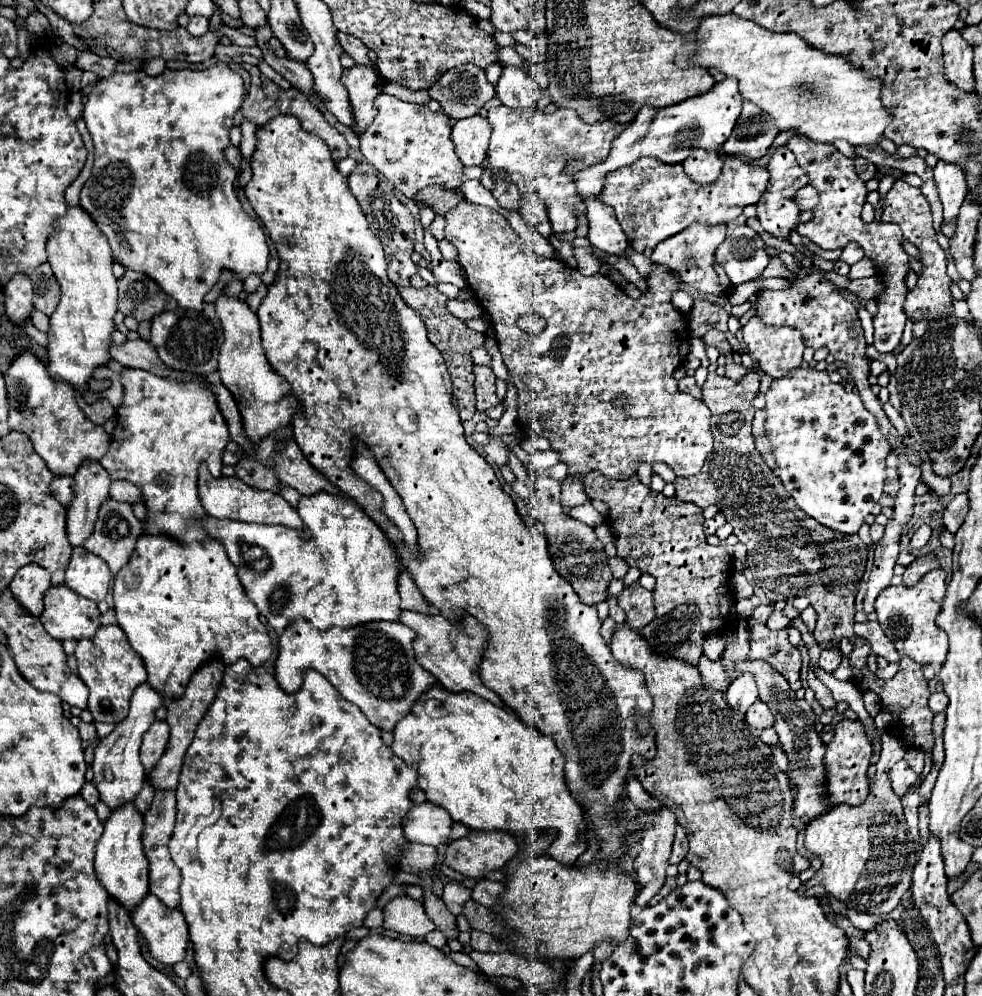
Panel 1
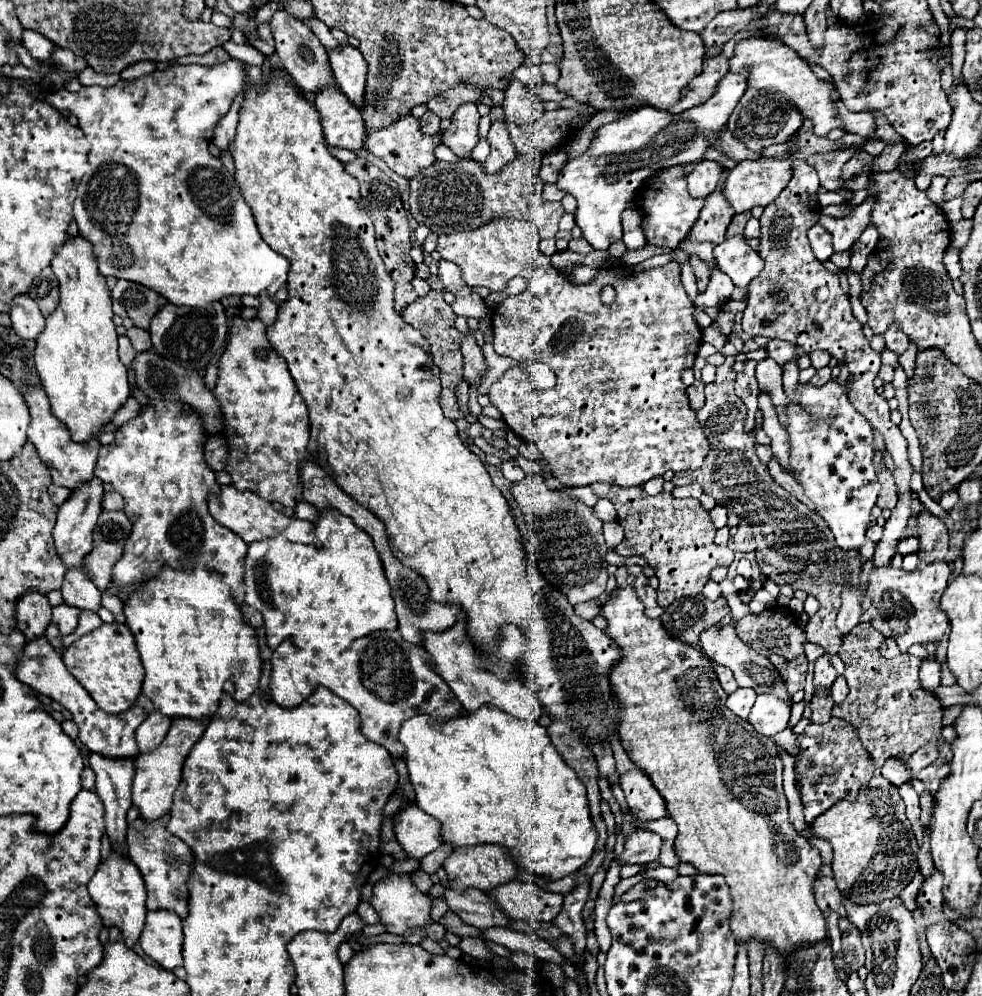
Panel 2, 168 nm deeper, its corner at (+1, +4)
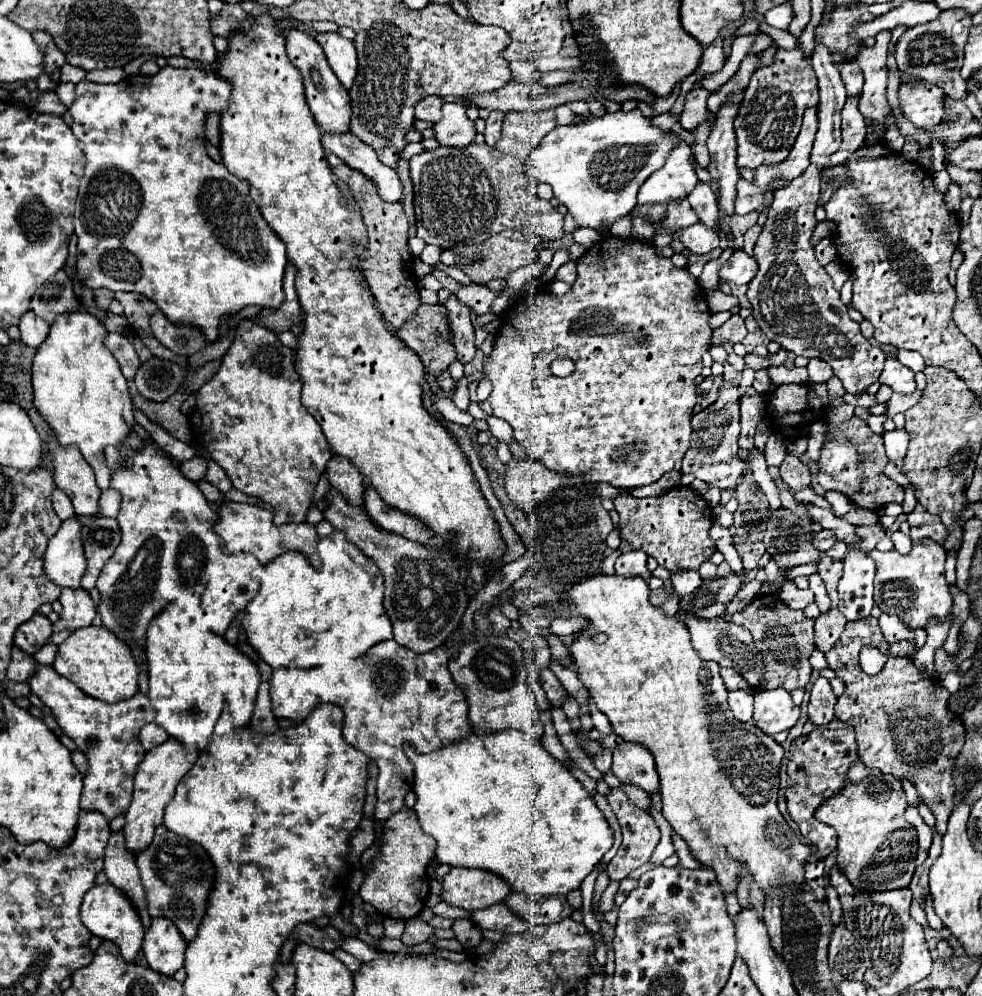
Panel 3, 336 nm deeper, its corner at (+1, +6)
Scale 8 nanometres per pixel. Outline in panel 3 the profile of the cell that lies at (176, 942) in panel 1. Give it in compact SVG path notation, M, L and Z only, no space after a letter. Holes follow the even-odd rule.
M154 918L150 930L144 936L142 950L146 954L148 966L154 972L174 976L176 970L184 966L186 946L186 940L182 938L182 934L178 934L178 928L172 922Z

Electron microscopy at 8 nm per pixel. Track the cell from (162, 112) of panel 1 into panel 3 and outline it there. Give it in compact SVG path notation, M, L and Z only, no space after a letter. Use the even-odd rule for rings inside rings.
M164 66L156 76L138 76L138 80L134 78L126 78L122 82L116 82L116 84L94 84L94 82L88 82L88 80L82 80L76 84L76 100L74 104L70 106L70 114L74 118L74 124L72 124L72 132L74 136L82 142L82 148L84 148L84 156L86 156L86 166L84 166L84 174L80 178L80 192L78 192L78 202L76 202L76 214L74 214L74 226L76 226L76 236L78 236L78 278L80 282L90 288L90 290L96 290L96 288L106 288L106 290L112 290L112 292L118 292L118 290L124 290L124 292L136 292L136 294L142 294L146 298L150 298L158 310L172 322L172 324L186 324L186 326L196 326L206 342L214 342L218 336L220 336L220 322L222 322L222 316L232 316L236 312L240 312L244 306L260 306L260 308L270 308L270 310L276 310L280 308L280 304L284 302L284 292L282 292L282 276L284 276L284 268L286 268L286 246L282 244L282 240L274 234L274 230L268 226L268 222L262 218L260 214L260 208L258 204L254 204L254 200L250 198L250 184L246 180L240 180L236 178L234 174L230 174L226 170L226 166L222 162L214 162L206 150L204 150L204 142L206 142L206 136L204 136L204 122L206 122L206 116L210 110L214 112L222 112L226 110L228 106L228 100L230 100L230 90L232 86L226 82L226 80L220 80L214 72L202 72L198 68L170 68L170 66Z

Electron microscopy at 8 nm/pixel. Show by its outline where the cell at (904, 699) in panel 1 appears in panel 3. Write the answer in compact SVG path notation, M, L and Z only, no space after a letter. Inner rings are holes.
M872 616L848 622L838 642L826 652L828 668L846 684L844 694L836 702L836 720L856 730L856 750L868 768L914 784L920 800L936 816L936 832L944 836L948 818L954 810L952 766L962 750L966 728L960 716L950 714L950 692L938 680L924 676L914 666L912 658L890 656L880 674L868 676L858 662L860 648L866 644L876 646L884 654L888 652L888 642L882 638L878 620Z

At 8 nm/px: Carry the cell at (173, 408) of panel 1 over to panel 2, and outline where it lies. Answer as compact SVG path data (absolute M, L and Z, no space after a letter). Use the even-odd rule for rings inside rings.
M150 400L136 418L116 430L112 444L100 448L96 476L124 496L124 512L132 522L132 534L126 540L124 556L114 566L112 578L118 584L120 600L126 600L138 582L148 580L162 562L168 562L172 568L192 564L218 570L224 574L234 600L242 604L242 558L246 556L246 542L230 528L222 528L208 512L208 494L218 492L220 484L204 460L204 446L206 428L198 412L186 410L186 404L180 400ZM168 486L174 488L174 494L166 490ZM142 538L148 546L136 556L132 550Z

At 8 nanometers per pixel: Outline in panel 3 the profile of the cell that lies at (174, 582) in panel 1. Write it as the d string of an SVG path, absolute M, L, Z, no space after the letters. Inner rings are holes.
M192 588L174 604L170 604L154 620L154 624L150 624L146 636L150 678L148 696L156 710L154 722L186 750L196 750L198 754L206 750L216 720L220 718L226 704L232 708L236 728L242 728L250 722L260 686L256 664L230 646L222 636L212 634L206 628L210 628L210 624L212 612L206 610L204 600L198 596L196 588Z

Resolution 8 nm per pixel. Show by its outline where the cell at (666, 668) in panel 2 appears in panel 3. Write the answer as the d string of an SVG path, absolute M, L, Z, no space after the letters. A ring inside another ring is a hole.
M594 574L590 578L586 578L584 582L578 582L574 584L570 590L568 590L568 602L574 604L574 610L572 610L572 616L580 616L580 618L586 618L588 620L588 630L582 632L572 644L570 644L570 654L574 658L574 664L578 668L578 678L580 682L590 688L592 692L592 698L596 702L596 706L600 708L600 712L604 712L614 728L614 732L624 738L624 740L632 740L632 742L640 742L644 744L648 750L652 750L654 754L654 760L656 760L656 770L660 774L660 794L662 794L662 800L664 800L664 808L662 808L662 814L666 816L666 820L670 822L670 826L688 842L692 854L708 868L714 868L714 872L718 874L718 880L720 880L720 886L722 886L722 892L724 894L730 894L736 890L736 884L738 884L738 870L742 866L748 866L748 870L752 872L752 878L754 882L760 884L760 888L766 892L770 890L770 882L778 880L778 882L784 882L782 884L782 892L786 890L792 890L792 888L802 888L804 886L804 864L810 856L810 846L802 844L796 834L792 832L792 828L786 824L786 820L782 818L782 814L778 812L778 806L776 806L776 798L778 798L778 770L780 770L780 762L782 762L782 756L784 756L784 750L782 746L772 740L768 734L764 734L762 730L758 730L756 726L750 726L750 724L742 724L734 718L732 710L728 708L728 702L726 702L726 696L728 696L728 690L724 688L724 682L720 678L720 666L716 662L706 662L698 656L698 652L692 648L690 644L690 634L686 630L686 626L678 620L678 618L670 618L664 614L664 610L656 608L654 604L650 604L650 588L646 584L644 578L636 576L636 578L624 578L624 576L606 576L606 574ZM596 634L606 634L608 640L606 642L594 642L594 636Z

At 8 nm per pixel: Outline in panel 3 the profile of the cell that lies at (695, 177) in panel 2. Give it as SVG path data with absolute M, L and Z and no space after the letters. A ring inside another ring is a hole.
M700 182L700 184L688 194L688 200L690 200L694 212L698 214L698 220L700 220L706 228L718 230L718 202L716 202L716 196L714 196L710 184Z

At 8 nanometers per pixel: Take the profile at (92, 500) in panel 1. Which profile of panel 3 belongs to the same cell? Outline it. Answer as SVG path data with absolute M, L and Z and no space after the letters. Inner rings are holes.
M76 518L62 522L60 530L50 538L44 554L44 572L60 588L80 588L80 578L86 570L86 558L82 558L80 524Z

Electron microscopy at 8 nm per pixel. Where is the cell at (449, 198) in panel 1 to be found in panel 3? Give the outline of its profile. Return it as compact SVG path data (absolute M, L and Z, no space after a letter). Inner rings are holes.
M554 110L534 114L506 114L502 136L496 146L466 146L424 150L410 160L414 182L414 210L418 236L442 250L454 246L482 244L502 230L532 232L558 240L562 236L562 214L550 202L536 196L536 184L526 178L524 162L530 150L556 126Z

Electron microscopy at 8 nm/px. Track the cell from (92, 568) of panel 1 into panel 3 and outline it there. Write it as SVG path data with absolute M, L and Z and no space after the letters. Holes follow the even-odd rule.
M62 590L60 594L62 612L58 622L54 624L54 632L60 630L78 630L92 624L96 616L96 606L86 590Z

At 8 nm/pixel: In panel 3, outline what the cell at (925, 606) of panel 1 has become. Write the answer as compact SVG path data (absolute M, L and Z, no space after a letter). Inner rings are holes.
M918 540L912 542L912 550L908 554L898 554L896 550L890 552L880 552L880 550L872 550L868 554L874 562L876 562L876 578L874 578L874 602L880 606L882 612L886 614L894 614L894 610L906 610L900 612L898 618L908 624L912 630L916 628L924 628L928 624L930 618L944 618L946 612L952 608L952 596L950 596L950 588L946 584L944 578L944 560L946 560L946 552L940 544L936 544L934 540Z

